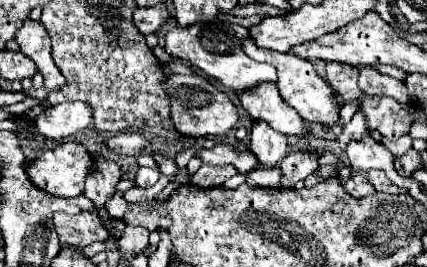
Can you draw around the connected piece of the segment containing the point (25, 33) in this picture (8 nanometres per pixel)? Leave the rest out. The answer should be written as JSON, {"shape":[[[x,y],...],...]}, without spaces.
{"shape":[[[28,19],[18,31],[16,43],[20,45],[20,51],[36,63],[38,73],[44,77],[46,91],[54,91],[66,83],[64,75],[58,71],[58,67],[52,61],[50,37],[46,35],[46,29],[42,27],[42,23]]]}

